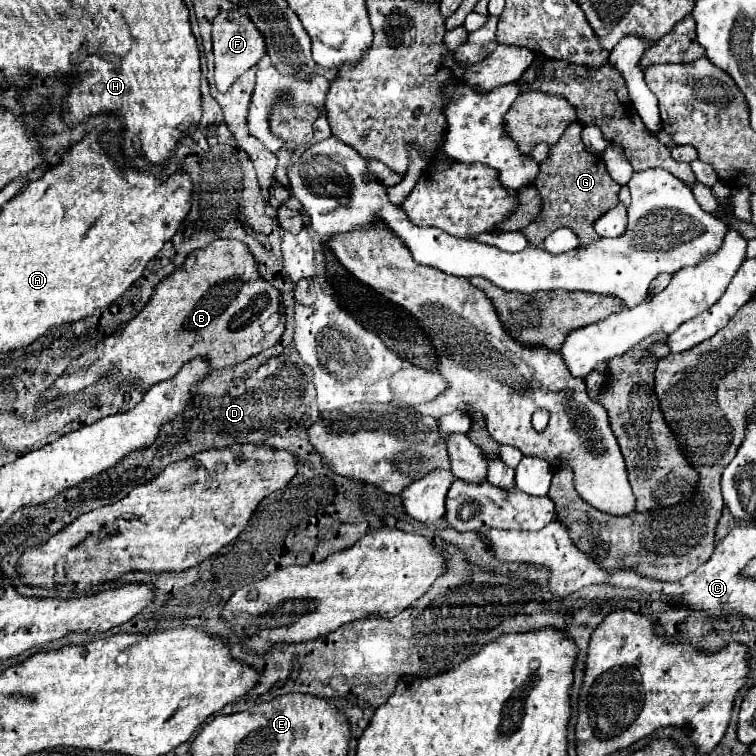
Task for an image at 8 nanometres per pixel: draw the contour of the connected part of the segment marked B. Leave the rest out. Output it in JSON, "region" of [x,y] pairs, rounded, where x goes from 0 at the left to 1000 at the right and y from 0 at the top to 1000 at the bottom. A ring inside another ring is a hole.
{"region":[[[286,316],[275,327],[251,335],[243,351],[238,351],[228,364],[217,366],[204,380],[204,388],[193,406],[175,425],[169,425],[146,446],[135,448],[124,462],[98,475],[85,491],[85,496],[58,520],[58,528],[66,530],[85,520],[103,520],[111,512],[124,509],[138,496],[151,499],[156,504],[175,501],[188,515],[196,515],[193,509],[204,509],[230,499],[238,491],[238,485],[257,472],[272,472],[280,488],[312,483],[365,456],[376,435],[378,411],[373,401],[373,388],[341,361],[341,345],[331,335],[328,324],[312,316]]]}

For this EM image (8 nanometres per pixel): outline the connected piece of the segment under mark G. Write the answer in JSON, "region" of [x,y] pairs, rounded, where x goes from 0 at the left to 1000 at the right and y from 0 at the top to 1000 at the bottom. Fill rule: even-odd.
{"region":[[[757,163],[749,171],[746,181],[741,181],[741,187],[728,197],[725,210],[714,218],[714,229],[704,242],[717,258],[717,279],[696,303],[690,303],[690,308],[706,327],[717,324],[720,316],[741,300],[754,300],[759,308],[765,308],[770,324],[778,324],[791,313],[783,295],[817,269],[820,245],[804,231],[799,210],[775,200],[767,173],[770,163]]]}

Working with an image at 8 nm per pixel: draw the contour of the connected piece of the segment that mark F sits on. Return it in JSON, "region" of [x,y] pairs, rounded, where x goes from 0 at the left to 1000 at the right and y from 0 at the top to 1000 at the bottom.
{"region":[[[317,12],[296,15],[296,17],[288,17],[283,22],[283,28],[280,28],[280,60],[283,60],[283,83],[286,83],[283,104],[286,104],[288,120],[304,118],[304,112],[323,94],[328,94],[333,86],[339,86],[347,78],[347,73],[352,70],[349,46],[339,38],[339,33],[331,28],[331,22]]]}

